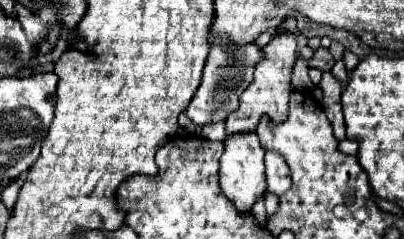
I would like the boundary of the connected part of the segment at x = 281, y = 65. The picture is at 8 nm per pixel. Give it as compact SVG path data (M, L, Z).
M277 31L267 47L263 49L263 59L255 65L255 75L249 87L241 93L239 97L239 107L229 113L225 121L227 135L233 133L245 133L245 131L255 131L257 121L267 115L273 123L285 121L287 117L287 101L291 93L291 69L297 59L297 35L289 31Z

